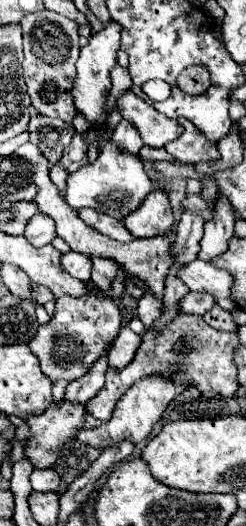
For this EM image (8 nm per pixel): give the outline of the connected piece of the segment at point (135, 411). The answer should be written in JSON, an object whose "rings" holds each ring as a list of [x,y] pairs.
{"rings":[[[156,376],[148,378],[148,380],[140,380],[136,382],[124,396],[122,400],[116,404],[116,410],[112,414],[112,418],[108,422],[102,422],[98,428],[94,430],[82,430],[80,432],[80,440],[98,448],[100,452],[118,444],[118,442],[132,442],[132,444],[140,444],[142,440],[148,438],[148,434],[152,432],[154,424],[160,420],[162,412],[166,410],[166,406],[170,404],[170,400],[174,396],[178,396],[182,390],[178,384],[172,384],[172,380],[156,380]]]}

